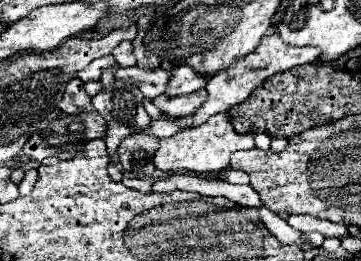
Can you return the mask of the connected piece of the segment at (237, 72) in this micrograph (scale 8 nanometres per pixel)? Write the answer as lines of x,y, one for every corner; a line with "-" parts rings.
275,26
269,28
271,32
265,32
265,36
261,38
261,44
247,56
243,56
241,60
235,60
233,64
229,64
229,68
217,72
217,76
213,76
207,84
207,98
205,98
205,104
201,104
201,108
193,114
193,116
181,116
177,120
171,120
171,118
155,118
151,120
151,126
145,128
143,132
145,134
151,134
159,140
167,138
167,136
173,136
175,132
179,130
185,130
185,128
197,128
199,124
203,124
209,116
213,114
219,114
219,112
227,112
231,106
235,104
241,104
259,84
263,84
269,76
277,74
277,72
285,72
285,70
291,70
295,66
301,66
301,64
307,64
307,62
313,62
317,60
317,56
321,56
321,50
319,48
313,48
313,46
305,46
305,48
297,48
297,46
289,46
281,40
279,32

